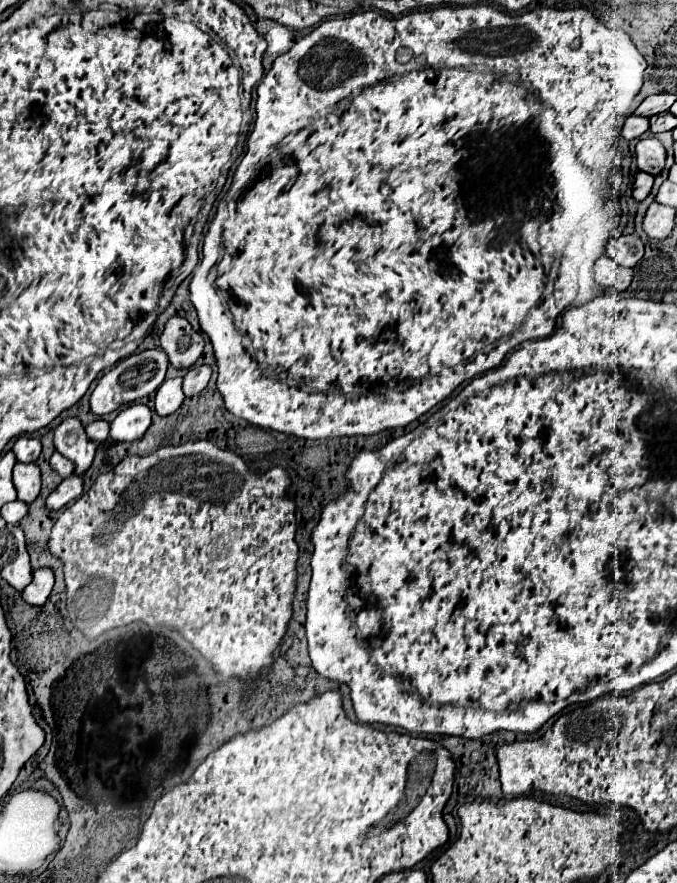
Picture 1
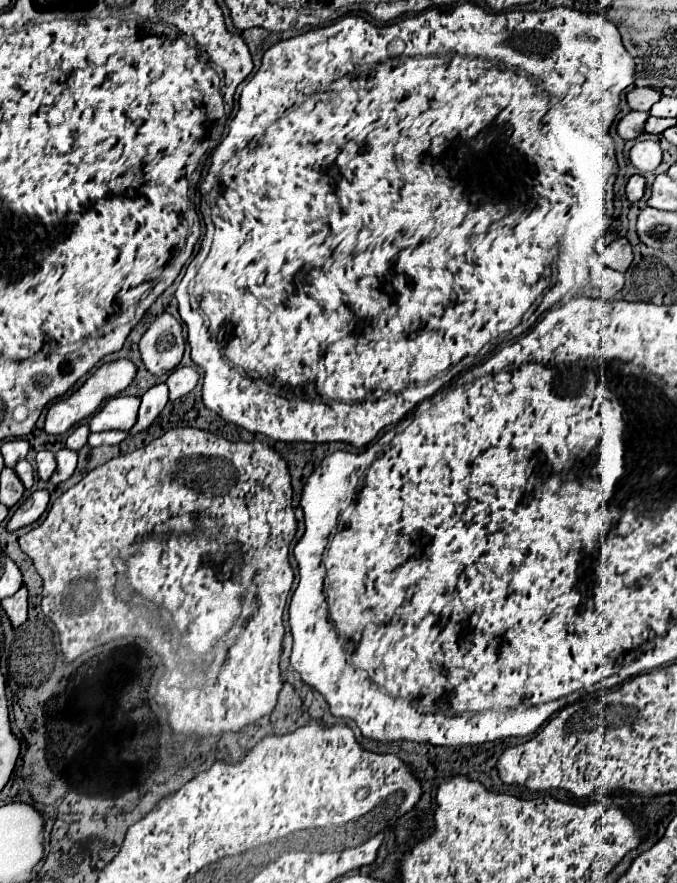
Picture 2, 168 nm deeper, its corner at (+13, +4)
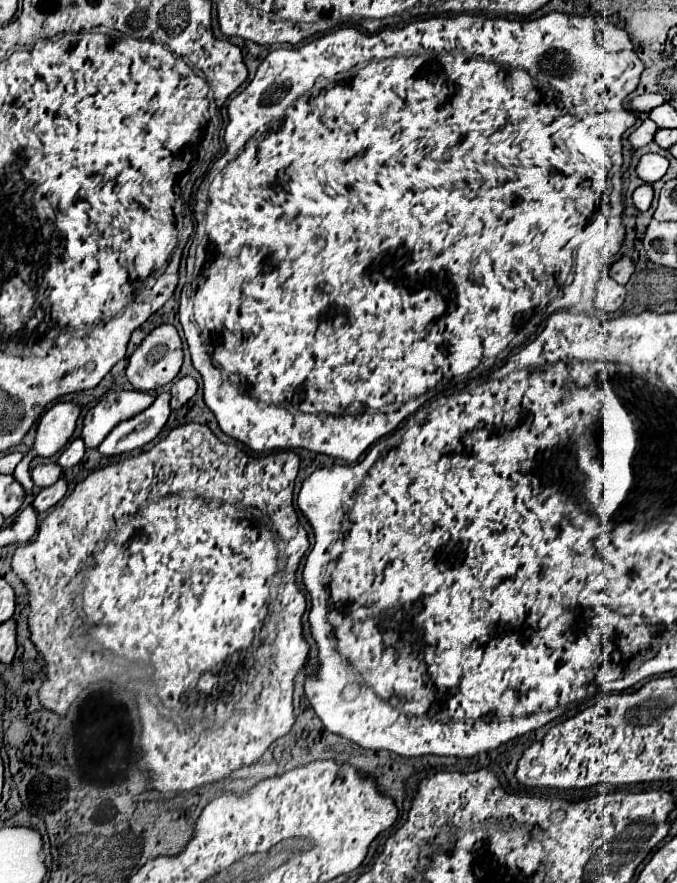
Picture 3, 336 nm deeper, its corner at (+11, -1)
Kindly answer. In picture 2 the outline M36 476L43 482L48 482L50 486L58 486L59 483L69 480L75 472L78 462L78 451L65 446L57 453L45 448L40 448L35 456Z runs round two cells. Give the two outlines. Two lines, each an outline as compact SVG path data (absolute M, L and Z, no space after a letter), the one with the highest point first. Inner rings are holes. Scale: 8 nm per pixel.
M65 446L55 453L57 461L56 471L49 479L49 485L52 487L58 486L59 483L69 480L75 472L78 462L78 451Z
M40 448L35 458L36 476L40 477L43 482L49 482L50 477L52 477L57 467L55 453L51 453L51 451L45 448Z

